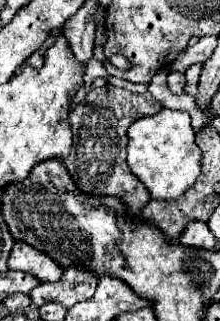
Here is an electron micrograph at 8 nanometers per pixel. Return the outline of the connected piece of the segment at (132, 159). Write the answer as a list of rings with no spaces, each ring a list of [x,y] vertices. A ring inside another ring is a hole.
[[[161,109],[157,115],[151,117],[141,117],[137,119],[129,131],[129,145],[127,145],[127,165],[129,169],[139,177],[139,181],[147,187],[151,193],[151,199],[177,199],[183,195],[201,175],[201,149],[195,143],[195,131],[191,127],[191,117],[187,111],[171,111],[171,109]]]

